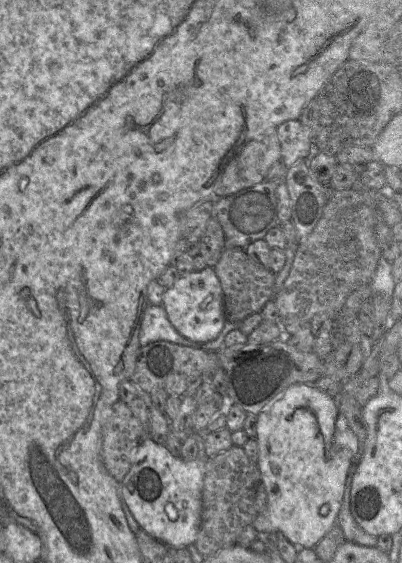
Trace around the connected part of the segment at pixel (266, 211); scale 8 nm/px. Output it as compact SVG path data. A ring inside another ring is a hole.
M285 178L271 181L263 180L232 195L213 198L212 216L223 229L225 248L245 249L252 242L264 239L271 228L279 225L275 191L278 185L283 182L285 182Z

